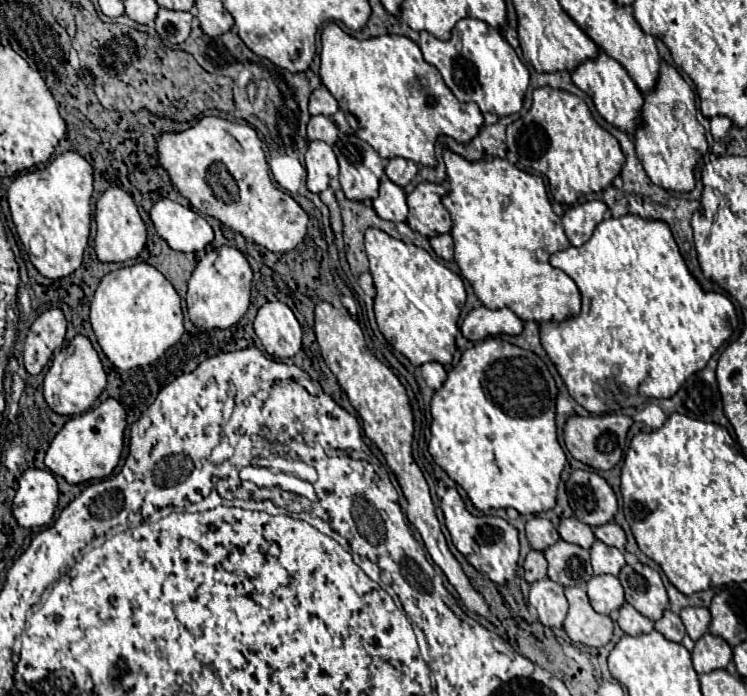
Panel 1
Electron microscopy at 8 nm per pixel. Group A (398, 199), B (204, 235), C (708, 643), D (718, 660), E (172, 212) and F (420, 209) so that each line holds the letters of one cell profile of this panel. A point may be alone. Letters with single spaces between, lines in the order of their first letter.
A
B E
C D
F

